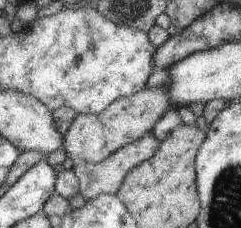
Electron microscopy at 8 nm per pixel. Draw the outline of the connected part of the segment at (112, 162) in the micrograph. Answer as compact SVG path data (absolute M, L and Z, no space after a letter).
M150 132L138 141L130 143L130 145L114 152L106 161L95 164L86 160L77 160L74 170L81 181L81 193L89 200L96 199L104 194L118 195L130 171L144 163L147 159L153 158L158 153L158 150L161 149L162 144L163 141L158 139L155 132Z

